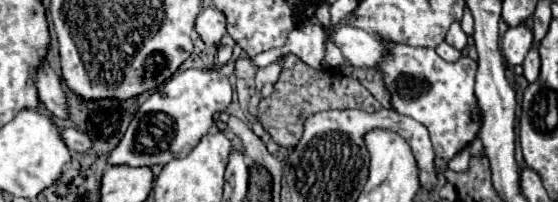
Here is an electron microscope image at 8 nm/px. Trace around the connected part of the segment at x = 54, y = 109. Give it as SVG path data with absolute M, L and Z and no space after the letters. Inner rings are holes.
M45 58L43 64L37 68L35 86L39 92L39 100L47 106L49 114L55 118L65 118L67 116L67 100L65 100L63 84L61 84L61 78L53 72L49 58Z

